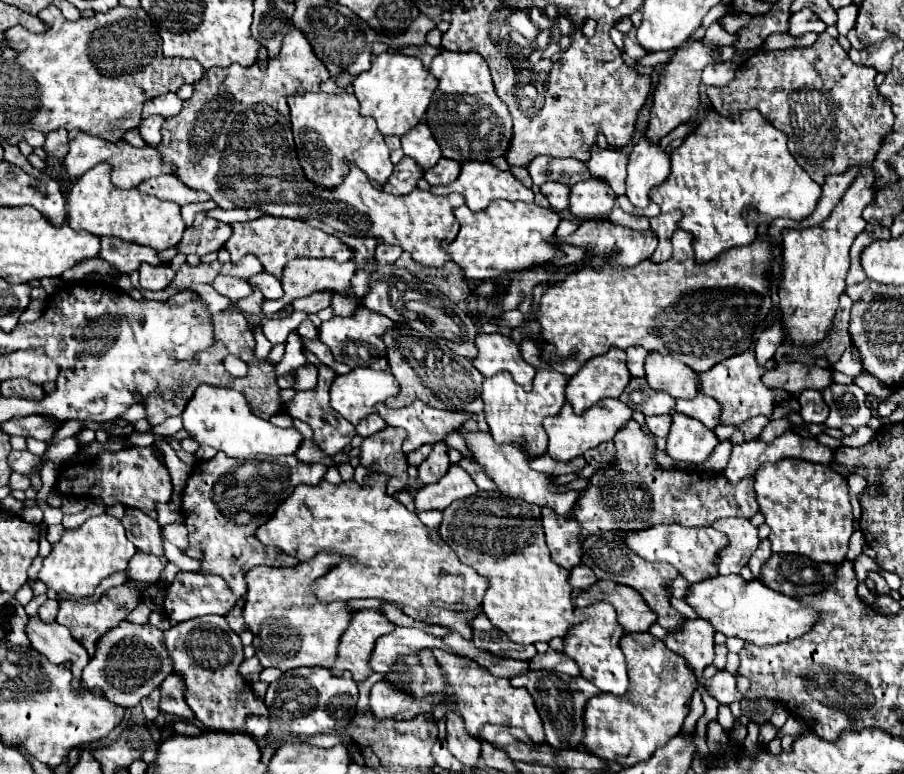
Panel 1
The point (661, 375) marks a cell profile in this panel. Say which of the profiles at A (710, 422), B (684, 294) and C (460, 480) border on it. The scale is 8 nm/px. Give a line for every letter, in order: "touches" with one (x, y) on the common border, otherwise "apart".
A: touches (687, 398)
B: touches (676, 360)
C: apart

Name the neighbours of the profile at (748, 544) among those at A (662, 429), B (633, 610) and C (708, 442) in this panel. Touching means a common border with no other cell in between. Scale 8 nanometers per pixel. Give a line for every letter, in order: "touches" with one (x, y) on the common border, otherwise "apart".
A: apart
B: apart
C: apart

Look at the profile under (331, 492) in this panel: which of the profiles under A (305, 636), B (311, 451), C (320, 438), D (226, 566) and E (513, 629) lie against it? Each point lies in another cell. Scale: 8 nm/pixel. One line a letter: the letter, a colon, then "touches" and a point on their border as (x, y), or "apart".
A: touches (321, 578)
B: apart
C: apart
D: touches (281, 503)
E: touches (466, 564)

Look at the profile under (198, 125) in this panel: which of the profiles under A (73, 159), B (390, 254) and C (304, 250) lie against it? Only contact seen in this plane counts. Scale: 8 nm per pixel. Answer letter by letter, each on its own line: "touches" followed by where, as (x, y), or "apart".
A: touches (167, 160)
B: touches (394, 244)
C: touches (282, 216)

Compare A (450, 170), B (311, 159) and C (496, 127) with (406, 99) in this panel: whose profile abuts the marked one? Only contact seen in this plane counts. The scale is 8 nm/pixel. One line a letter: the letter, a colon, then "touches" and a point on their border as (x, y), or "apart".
A: apart
B: touches (368, 116)
C: touches (434, 76)

